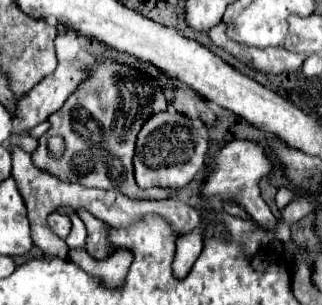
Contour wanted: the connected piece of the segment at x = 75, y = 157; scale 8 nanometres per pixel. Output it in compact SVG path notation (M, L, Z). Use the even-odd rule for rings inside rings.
M98 63L96 73L84 85L80 85L74 95L68 97L60 111L48 117L50 129L38 139L38 147L32 153L32 163L62 181L80 183L84 187L114 187L124 195L138 199L166 199L172 195L172 189L140 189L132 173L132 151L136 145L136 135L144 121L152 113L164 111L166 105L168 101L164 91L154 79L124 65ZM52 135L62 135L66 141L66 153L60 161L54 161L46 149L46 141Z

